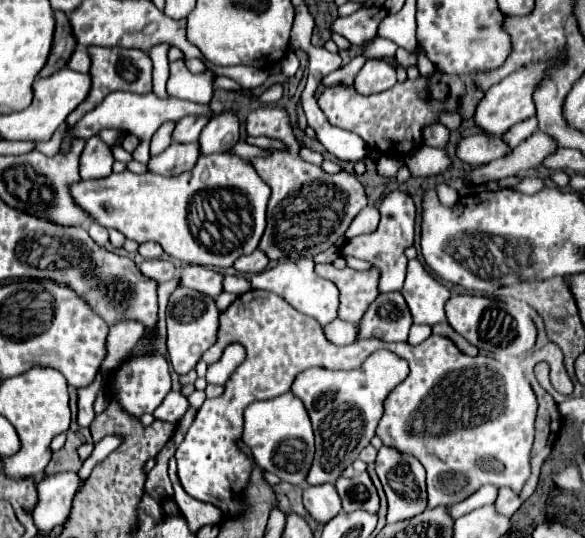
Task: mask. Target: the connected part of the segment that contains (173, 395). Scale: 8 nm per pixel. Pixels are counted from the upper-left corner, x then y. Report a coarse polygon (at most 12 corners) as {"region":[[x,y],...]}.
{"region":[[170,391],[154,419],[178,423],[188,409],[180,391]]}

